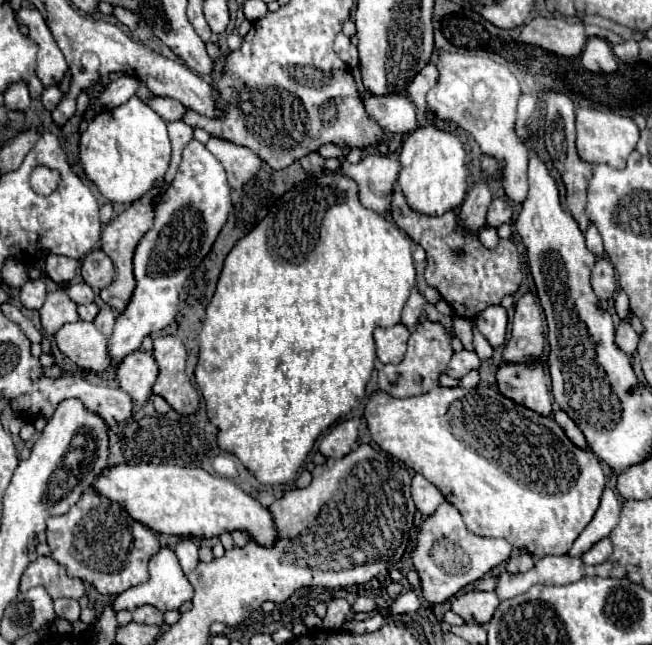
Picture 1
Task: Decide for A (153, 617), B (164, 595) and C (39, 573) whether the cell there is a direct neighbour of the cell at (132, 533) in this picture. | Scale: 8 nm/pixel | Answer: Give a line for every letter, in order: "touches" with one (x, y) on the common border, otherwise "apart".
A: apart
B: touches (143, 582)
C: touches (66, 570)

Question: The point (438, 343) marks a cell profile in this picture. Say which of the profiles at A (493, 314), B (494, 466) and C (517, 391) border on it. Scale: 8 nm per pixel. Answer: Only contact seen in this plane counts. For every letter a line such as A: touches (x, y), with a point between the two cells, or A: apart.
A: apart
B: touches (405, 396)
C: apart

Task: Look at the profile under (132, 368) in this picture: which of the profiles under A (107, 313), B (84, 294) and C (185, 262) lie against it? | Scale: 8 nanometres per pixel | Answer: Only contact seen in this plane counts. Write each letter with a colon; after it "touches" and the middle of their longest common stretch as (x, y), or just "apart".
A: apart
B: apart
C: touches (125, 356)

